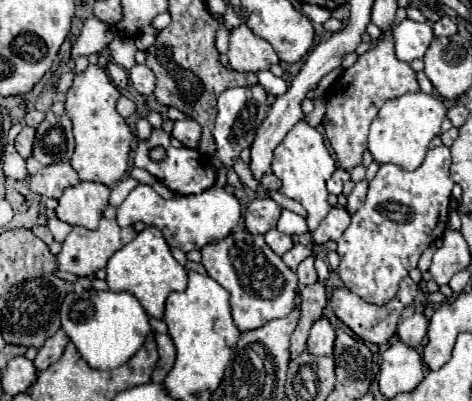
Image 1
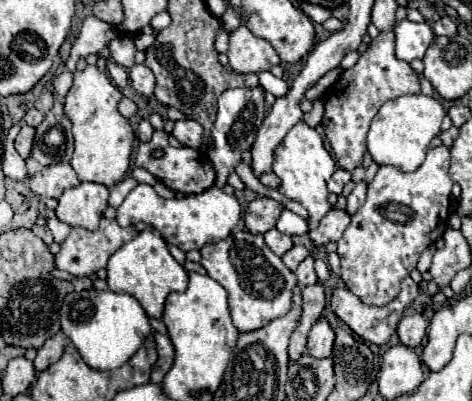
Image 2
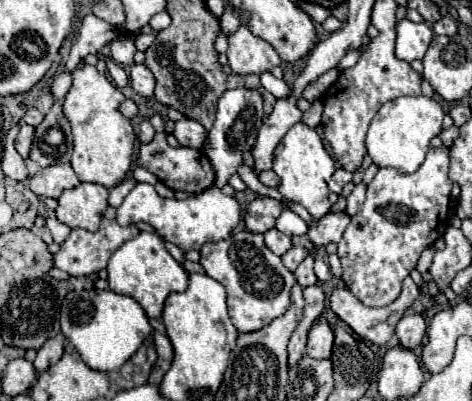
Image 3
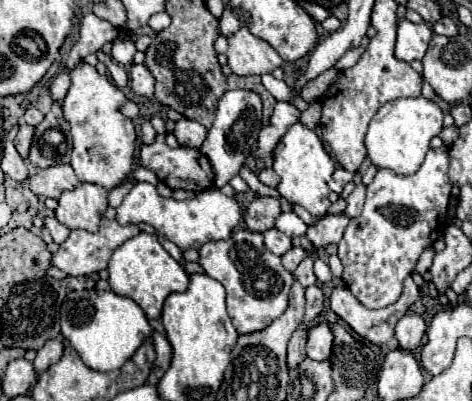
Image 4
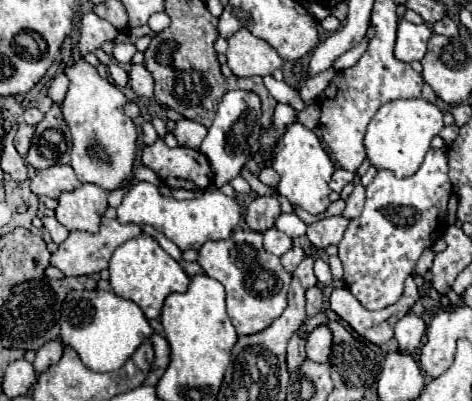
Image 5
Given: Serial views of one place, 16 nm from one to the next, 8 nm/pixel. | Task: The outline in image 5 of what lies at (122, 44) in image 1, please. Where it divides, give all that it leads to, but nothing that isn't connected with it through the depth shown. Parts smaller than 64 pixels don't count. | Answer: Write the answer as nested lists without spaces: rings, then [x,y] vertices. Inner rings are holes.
[[[118,44],[118,46],[114,48],[112,56],[114,56],[116,62],[120,62],[120,64],[130,64],[130,58],[134,56],[134,52],[136,52],[134,44]]]

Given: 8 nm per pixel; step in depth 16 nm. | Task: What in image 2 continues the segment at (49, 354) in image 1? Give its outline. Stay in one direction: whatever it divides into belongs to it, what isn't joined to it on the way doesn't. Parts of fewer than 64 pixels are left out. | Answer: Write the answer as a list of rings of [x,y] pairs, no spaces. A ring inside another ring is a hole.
[[[58,332],[56,336],[48,338],[48,340],[44,342],[44,346],[38,350],[38,356],[36,356],[36,360],[34,360],[34,368],[36,368],[38,372],[42,372],[42,370],[46,370],[50,364],[54,364],[56,360],[60,360],[66,342],[68,342],[68,338],[64,336],[64,332]]]

